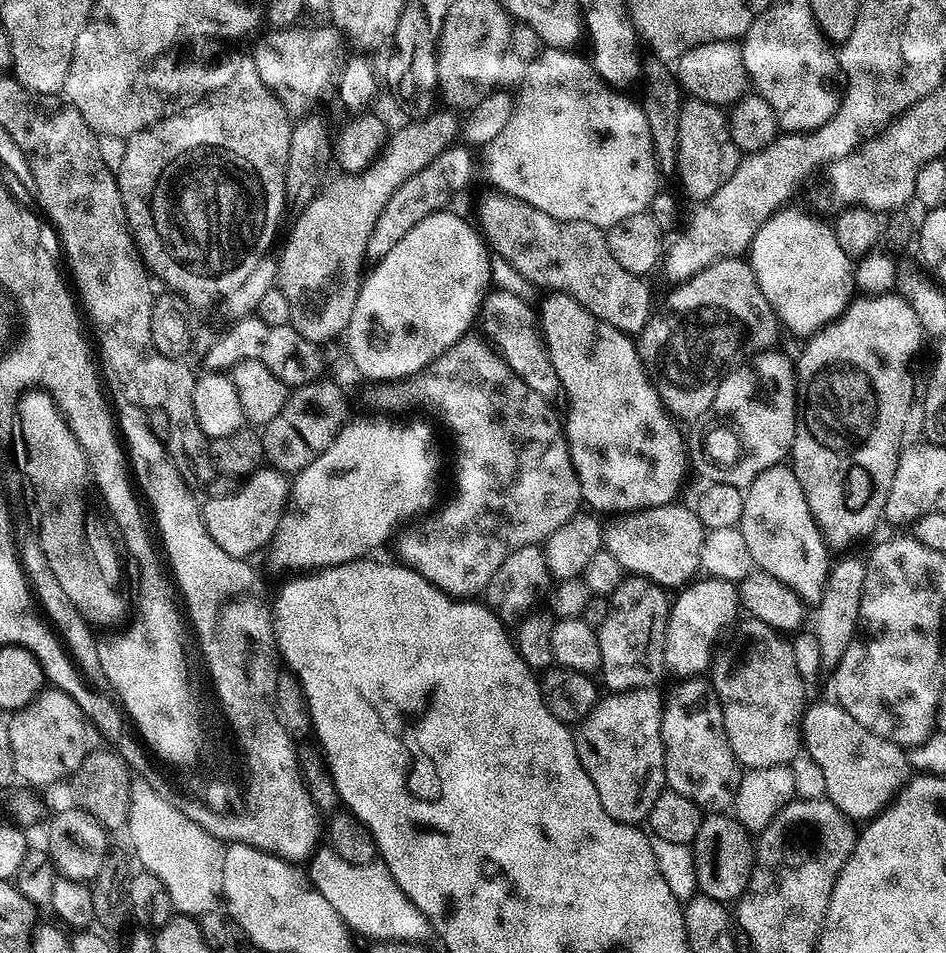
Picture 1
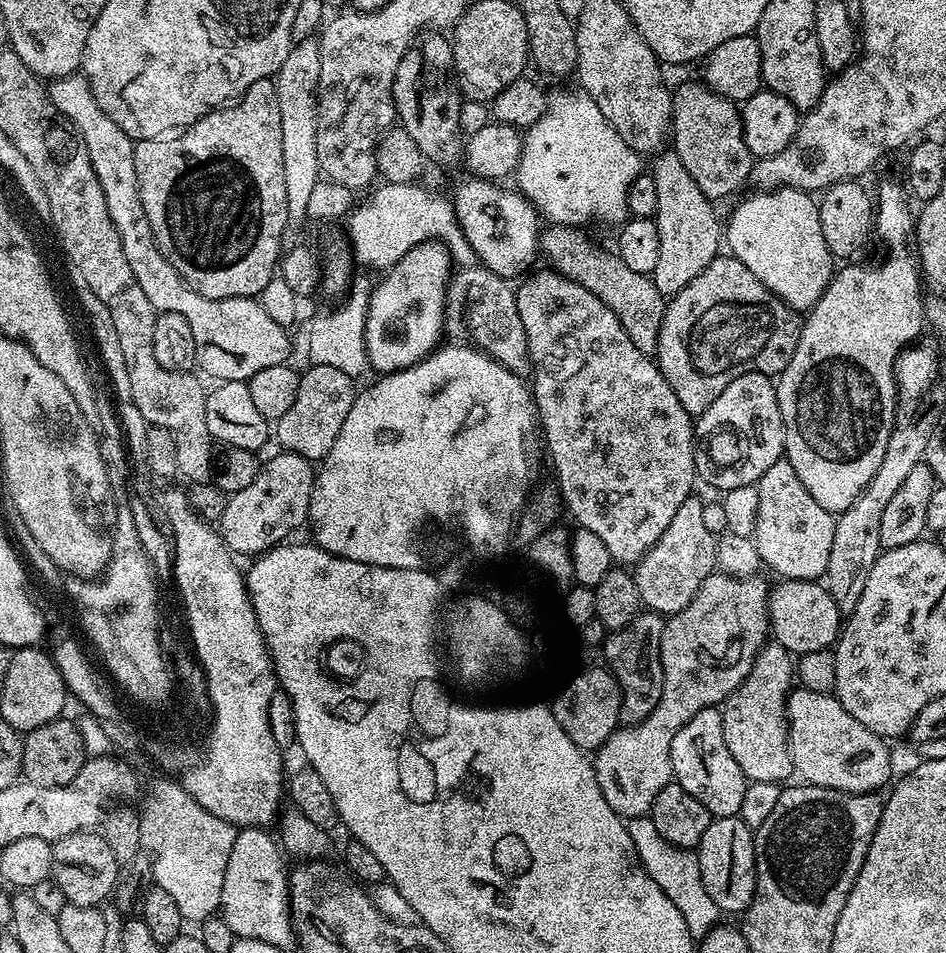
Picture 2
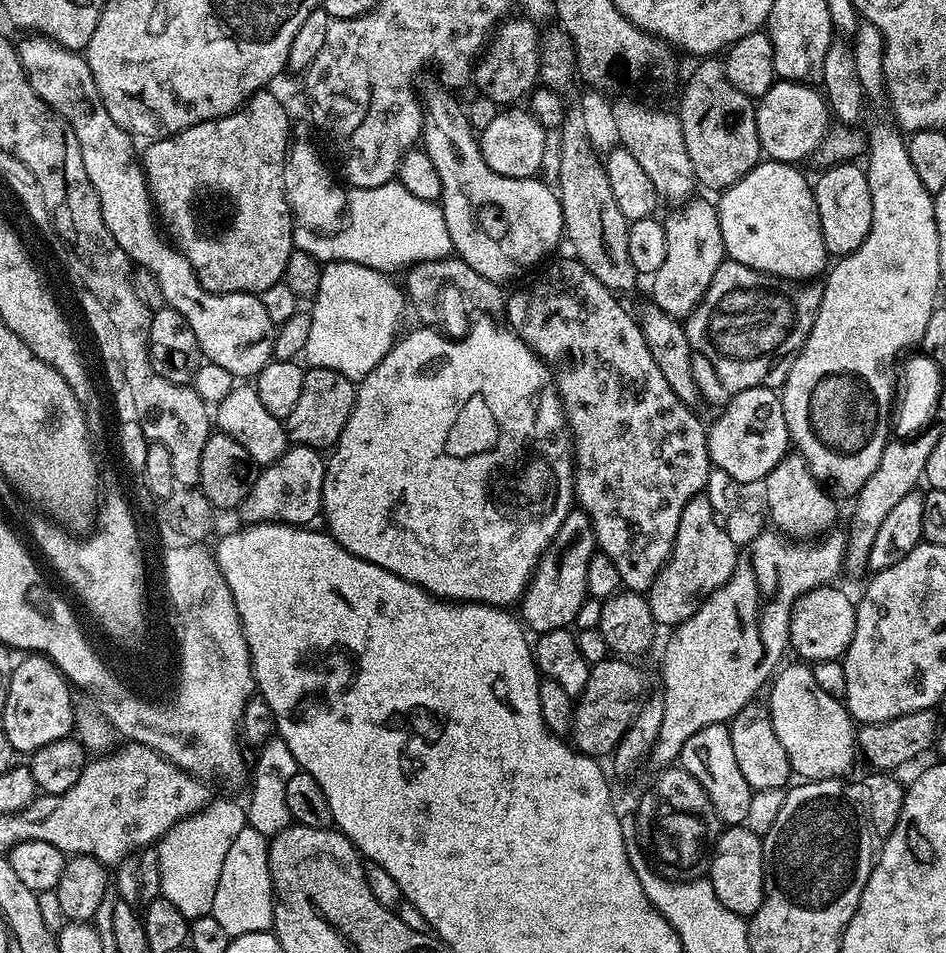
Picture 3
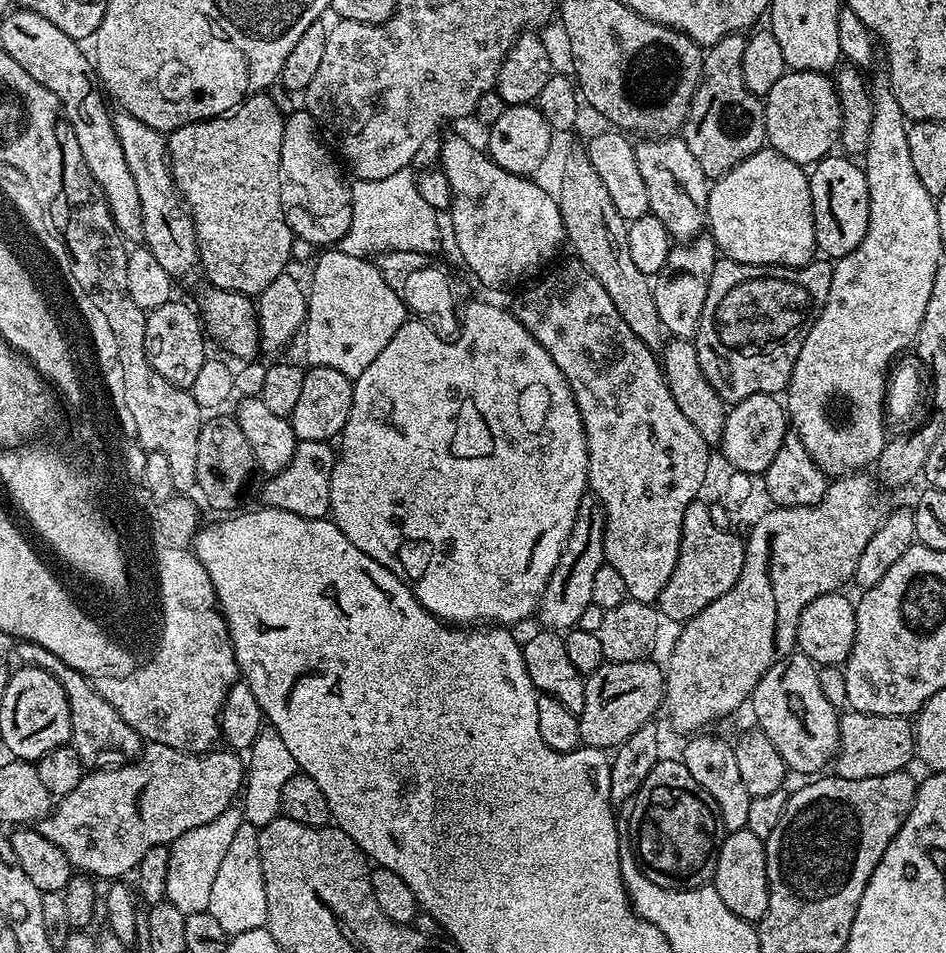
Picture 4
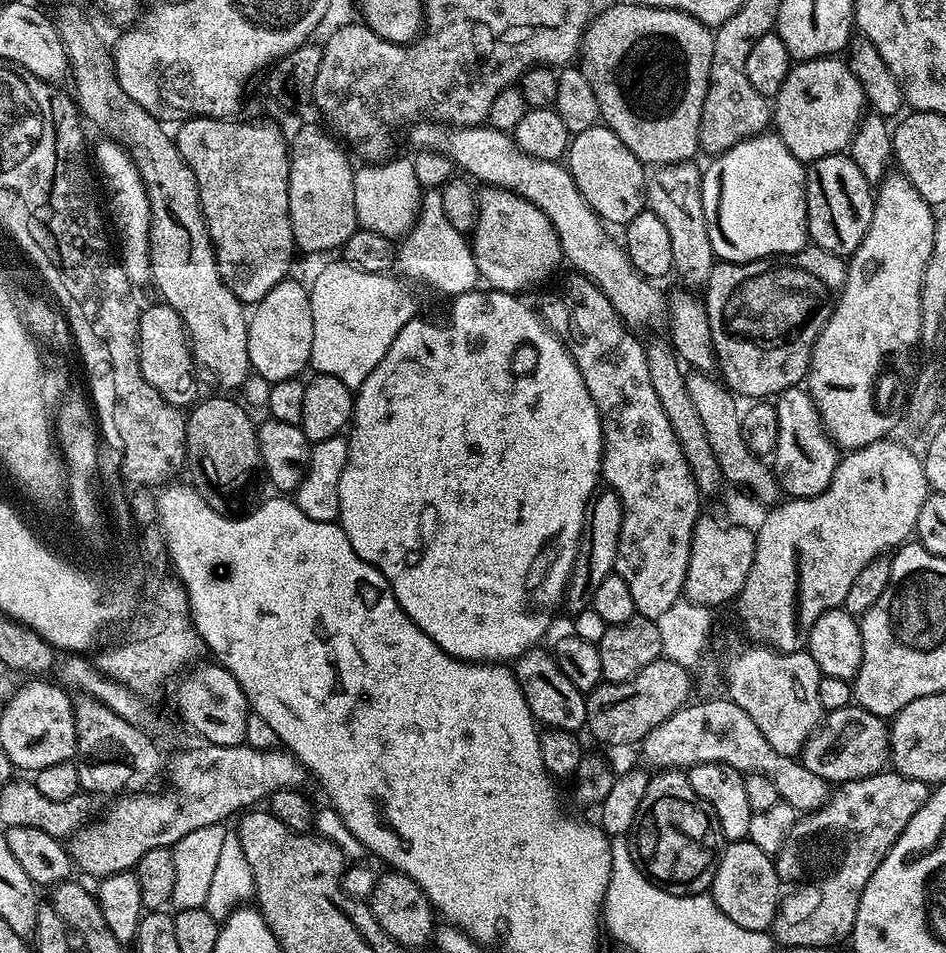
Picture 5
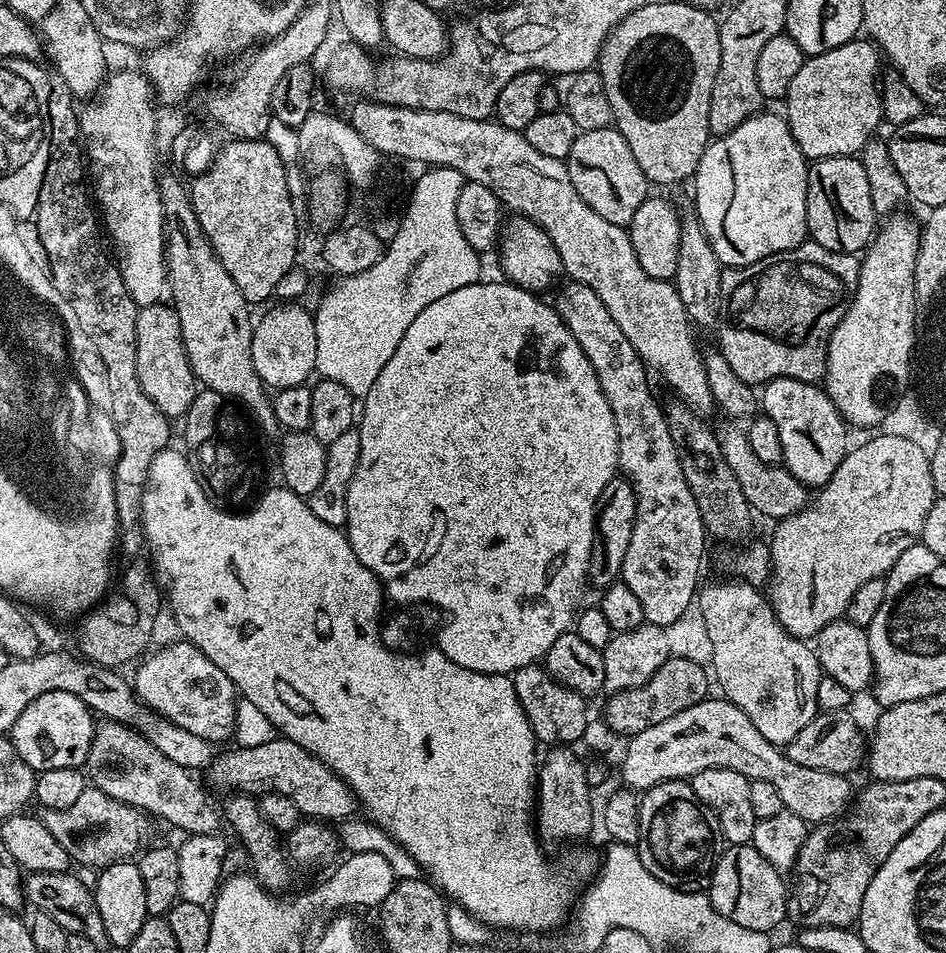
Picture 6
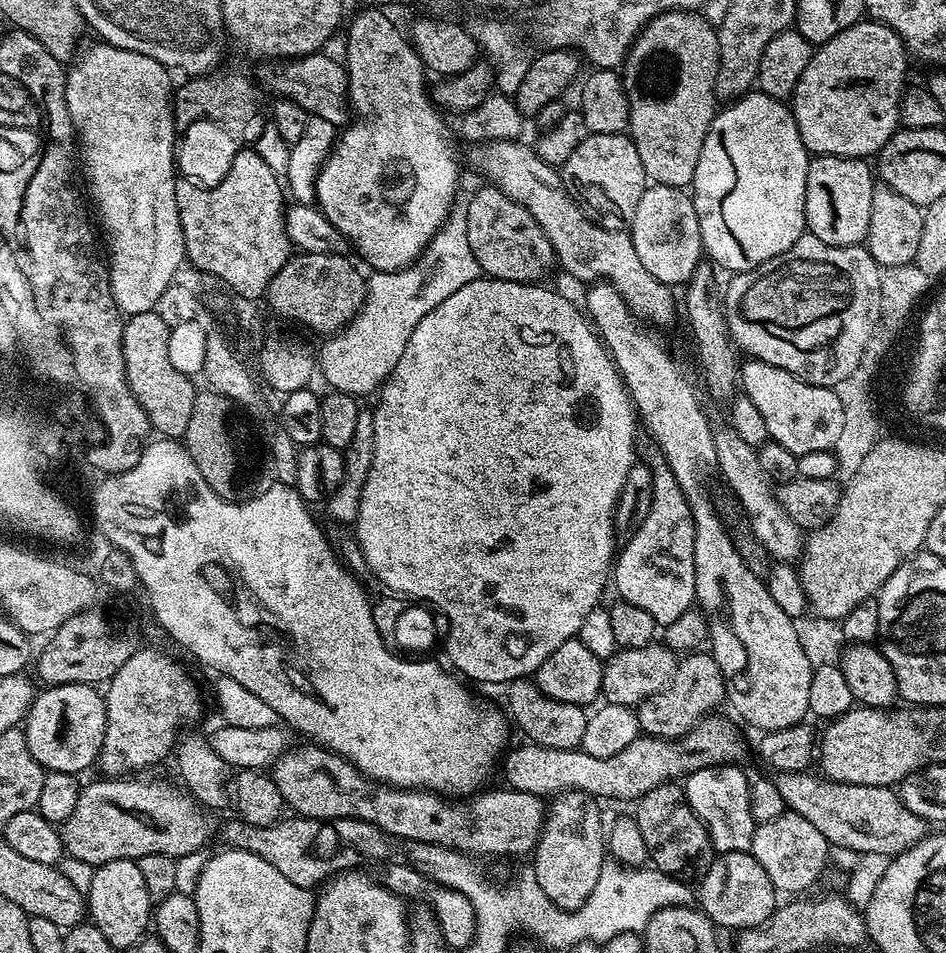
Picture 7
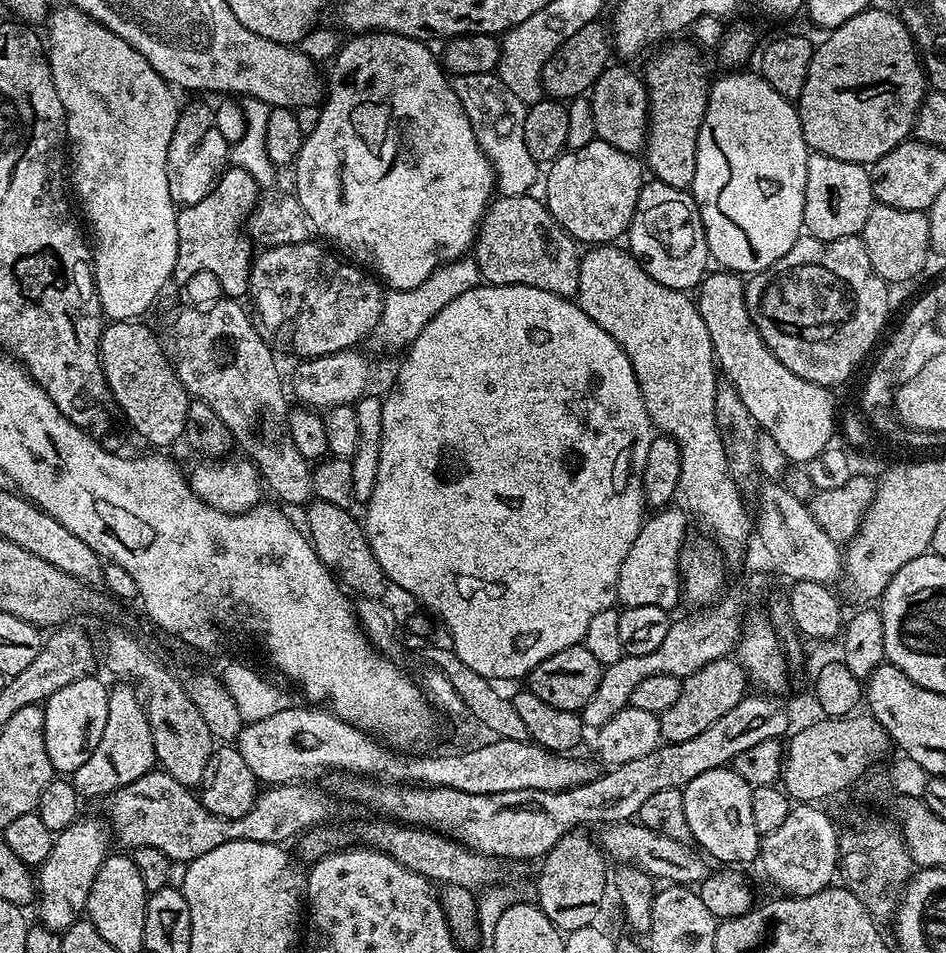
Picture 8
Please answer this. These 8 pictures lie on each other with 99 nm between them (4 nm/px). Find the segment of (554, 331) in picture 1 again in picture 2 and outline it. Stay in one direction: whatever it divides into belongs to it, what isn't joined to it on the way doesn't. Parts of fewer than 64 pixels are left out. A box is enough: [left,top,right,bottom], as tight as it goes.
[516,270,698,566]

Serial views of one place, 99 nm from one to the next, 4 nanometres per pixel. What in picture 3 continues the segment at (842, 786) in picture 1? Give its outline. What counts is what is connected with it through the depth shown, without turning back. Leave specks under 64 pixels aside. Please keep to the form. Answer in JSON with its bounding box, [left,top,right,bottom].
[766,662,858,782]

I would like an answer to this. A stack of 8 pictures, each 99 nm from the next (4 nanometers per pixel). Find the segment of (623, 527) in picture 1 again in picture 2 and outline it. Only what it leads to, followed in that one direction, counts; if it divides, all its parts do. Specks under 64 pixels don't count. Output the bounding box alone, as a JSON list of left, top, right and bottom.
[634,498,717,618]

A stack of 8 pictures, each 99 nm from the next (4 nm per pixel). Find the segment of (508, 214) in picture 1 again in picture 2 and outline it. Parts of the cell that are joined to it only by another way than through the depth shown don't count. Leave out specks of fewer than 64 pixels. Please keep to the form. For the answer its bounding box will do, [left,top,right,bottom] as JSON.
[539,226,665,353]

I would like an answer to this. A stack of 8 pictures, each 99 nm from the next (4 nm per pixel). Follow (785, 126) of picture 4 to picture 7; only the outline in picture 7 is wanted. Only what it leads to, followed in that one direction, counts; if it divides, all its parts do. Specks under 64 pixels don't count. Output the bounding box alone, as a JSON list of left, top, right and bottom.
[790,18,910,157]

